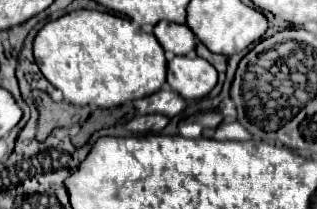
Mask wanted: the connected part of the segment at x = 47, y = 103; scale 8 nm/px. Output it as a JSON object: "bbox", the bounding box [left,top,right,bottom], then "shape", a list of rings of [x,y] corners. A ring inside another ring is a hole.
{"bbox":[35,93,73,141],"shape":[[[35,93],[35,105],[39,111],[39,125],[35,139],[43,141],[55,127],[71,127],[73,125],[73,107],[67,103],[55,103],[47,93]]]}

